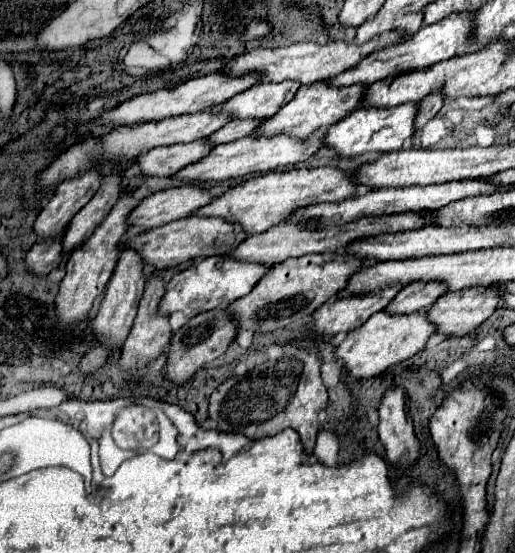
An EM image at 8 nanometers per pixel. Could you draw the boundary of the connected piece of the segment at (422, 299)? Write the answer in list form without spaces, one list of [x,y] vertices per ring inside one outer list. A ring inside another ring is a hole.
[[[412,282],[410,286],[404,286],[394,300],[386,306],[384,312],[388,314],[414,314],[420,310],[430,308],[438,296],[446,292],[446,286],[440,282]]]

